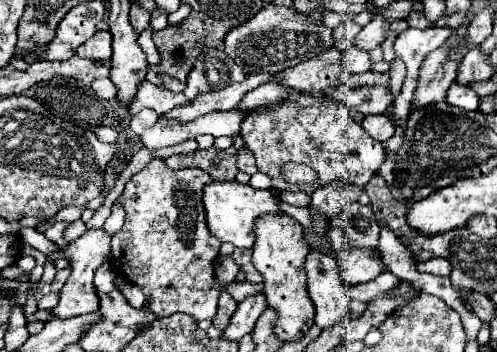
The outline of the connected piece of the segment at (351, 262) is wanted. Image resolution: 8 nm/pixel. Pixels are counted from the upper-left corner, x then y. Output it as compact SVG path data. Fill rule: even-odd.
M349 239L345 241L345 247L337 253L337 265L341 271L341 281L347 287L369 283L385 271L383 261L379 261L379 251L357 247Z

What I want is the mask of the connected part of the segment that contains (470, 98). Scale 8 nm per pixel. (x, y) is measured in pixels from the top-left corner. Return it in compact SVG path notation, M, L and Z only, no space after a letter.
M451 83L449 93L447 93L447 101L449 101L449 105L461 107L465 111L475 111L479 107L479 95L471 87L465 87L459 83Z

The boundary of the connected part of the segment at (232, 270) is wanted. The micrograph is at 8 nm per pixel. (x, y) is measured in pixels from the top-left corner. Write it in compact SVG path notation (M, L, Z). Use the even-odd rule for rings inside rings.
M219 257L215 261L215 271L217 271L217 281L221 285L229 285L231 281L235 281L235 277L239 273L239 267L235 265L233 257Z

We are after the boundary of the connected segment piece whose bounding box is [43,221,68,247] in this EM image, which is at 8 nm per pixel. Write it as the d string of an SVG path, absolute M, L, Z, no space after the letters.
M59 221L59 223L55 223L55 225L51 225L51 227L47 227L45 229L45 237L49 239L49 241L59 245L59 247L65 247L67 245L67 241L63 238L63 231L68 225L65 221Z

